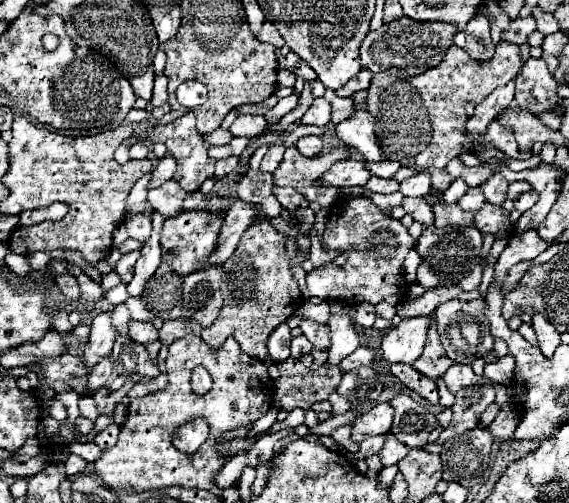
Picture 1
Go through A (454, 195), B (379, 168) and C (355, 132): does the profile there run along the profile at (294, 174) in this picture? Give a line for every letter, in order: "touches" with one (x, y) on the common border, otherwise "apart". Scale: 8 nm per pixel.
A: apart
B: apart
C: touches (346, 147)

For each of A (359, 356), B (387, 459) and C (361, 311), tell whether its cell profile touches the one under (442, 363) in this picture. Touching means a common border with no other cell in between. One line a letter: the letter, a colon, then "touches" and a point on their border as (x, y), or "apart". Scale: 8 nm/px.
A: apart
B: apart
C: apart

